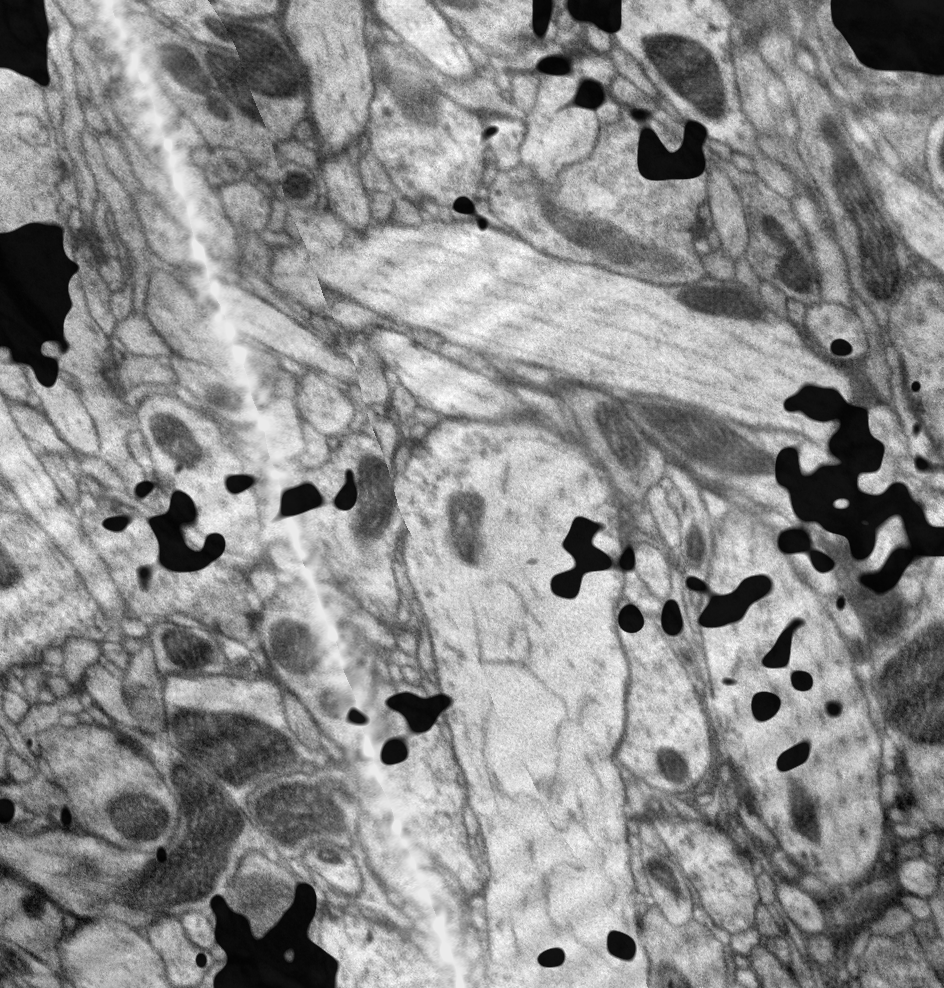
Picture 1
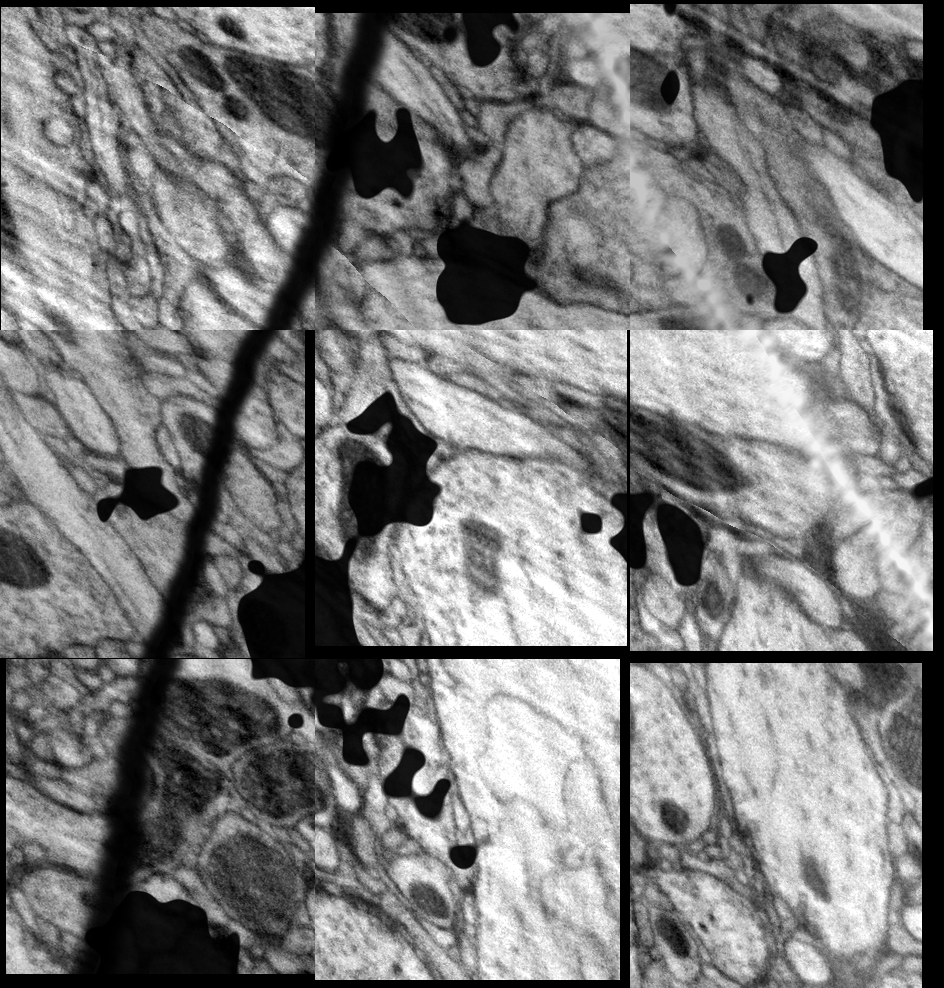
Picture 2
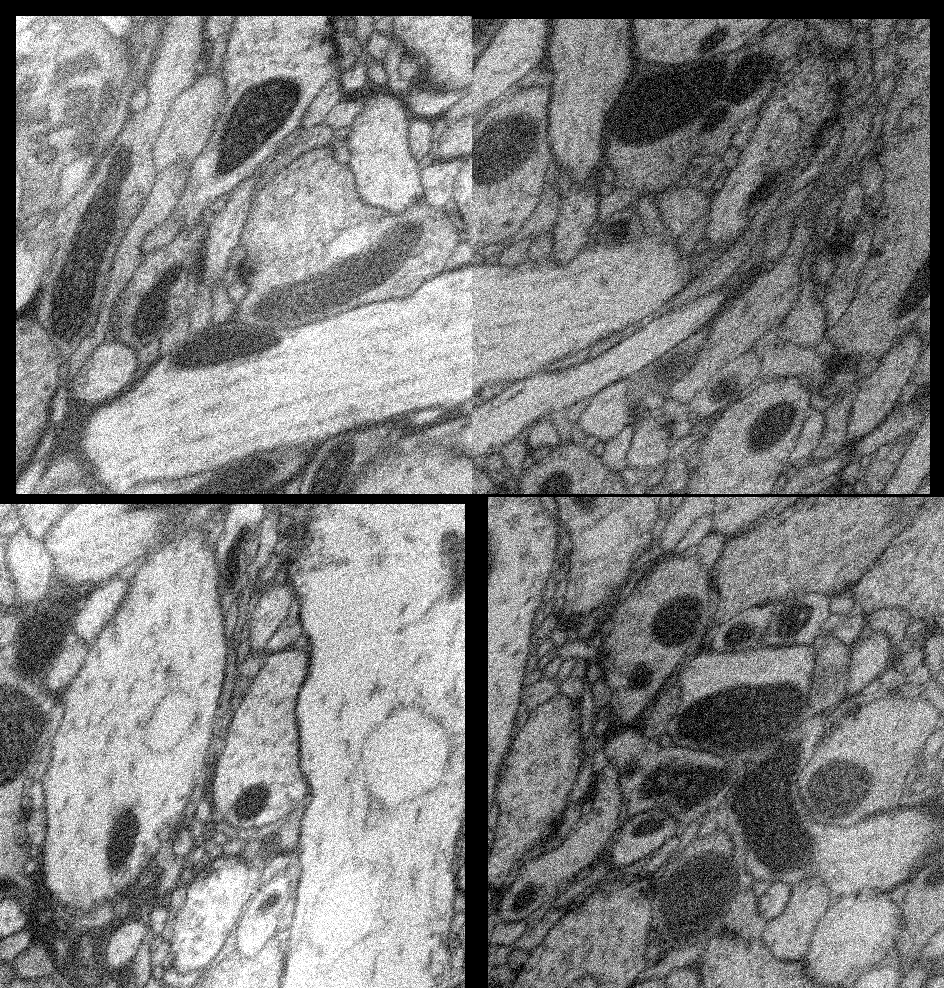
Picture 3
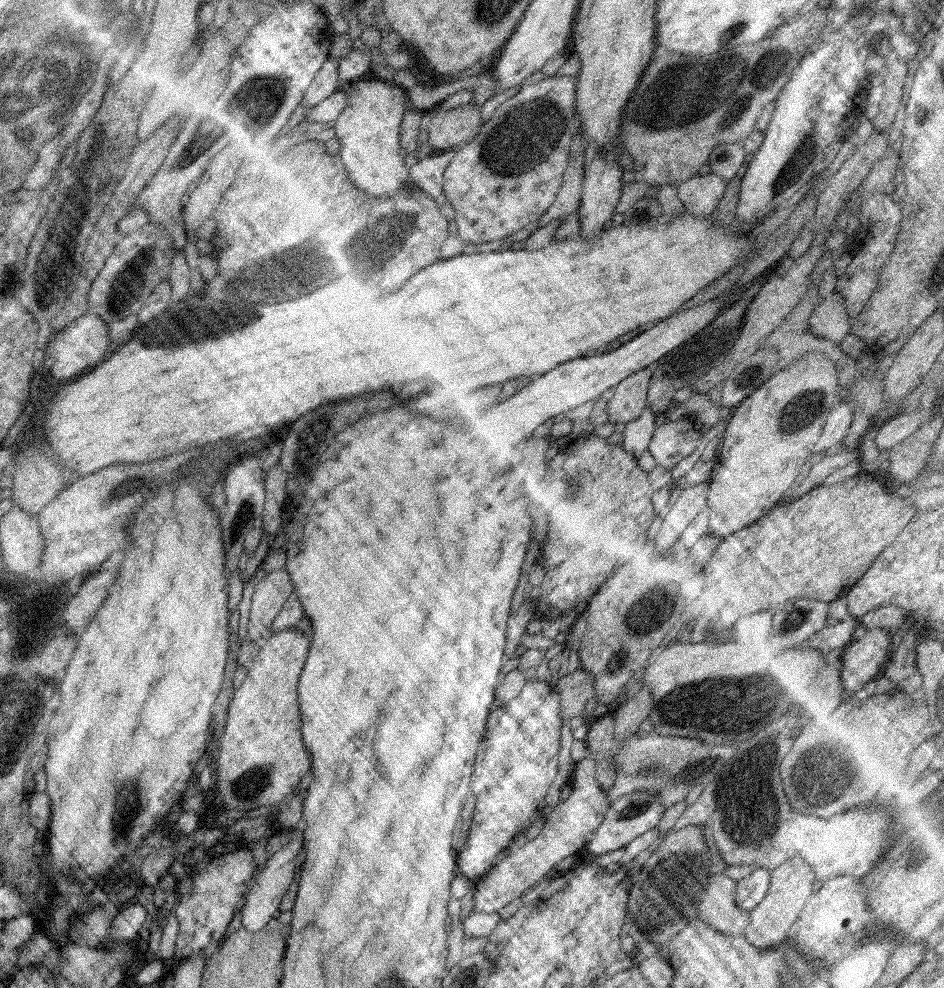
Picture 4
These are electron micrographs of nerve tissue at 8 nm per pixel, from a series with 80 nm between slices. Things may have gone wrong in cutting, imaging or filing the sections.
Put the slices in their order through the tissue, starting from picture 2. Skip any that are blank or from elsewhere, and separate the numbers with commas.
2, 1, 3, 4

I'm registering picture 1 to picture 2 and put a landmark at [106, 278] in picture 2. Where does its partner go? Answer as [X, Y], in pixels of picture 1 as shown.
[81, 277]

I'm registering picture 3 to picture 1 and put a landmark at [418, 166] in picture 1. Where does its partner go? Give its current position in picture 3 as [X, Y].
[498, 213]

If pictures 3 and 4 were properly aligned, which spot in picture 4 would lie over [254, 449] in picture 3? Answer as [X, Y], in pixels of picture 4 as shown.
[230, 426]

